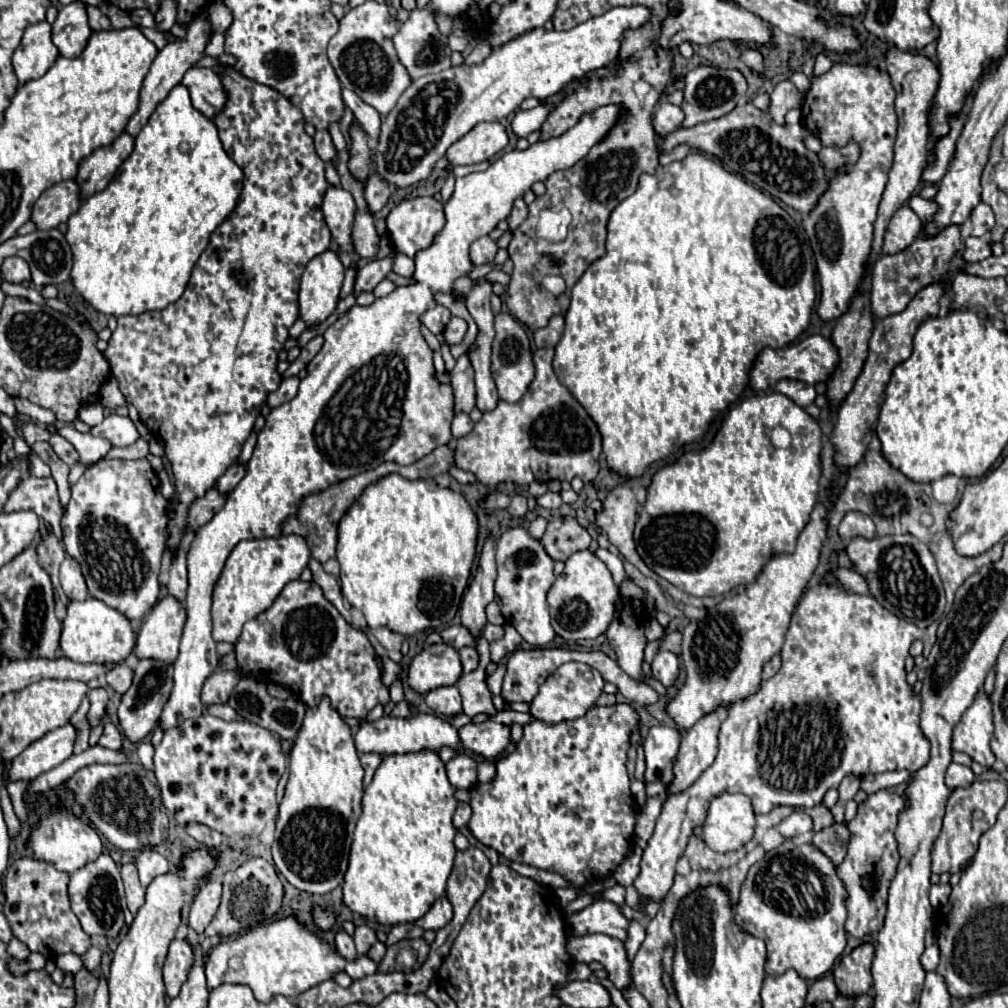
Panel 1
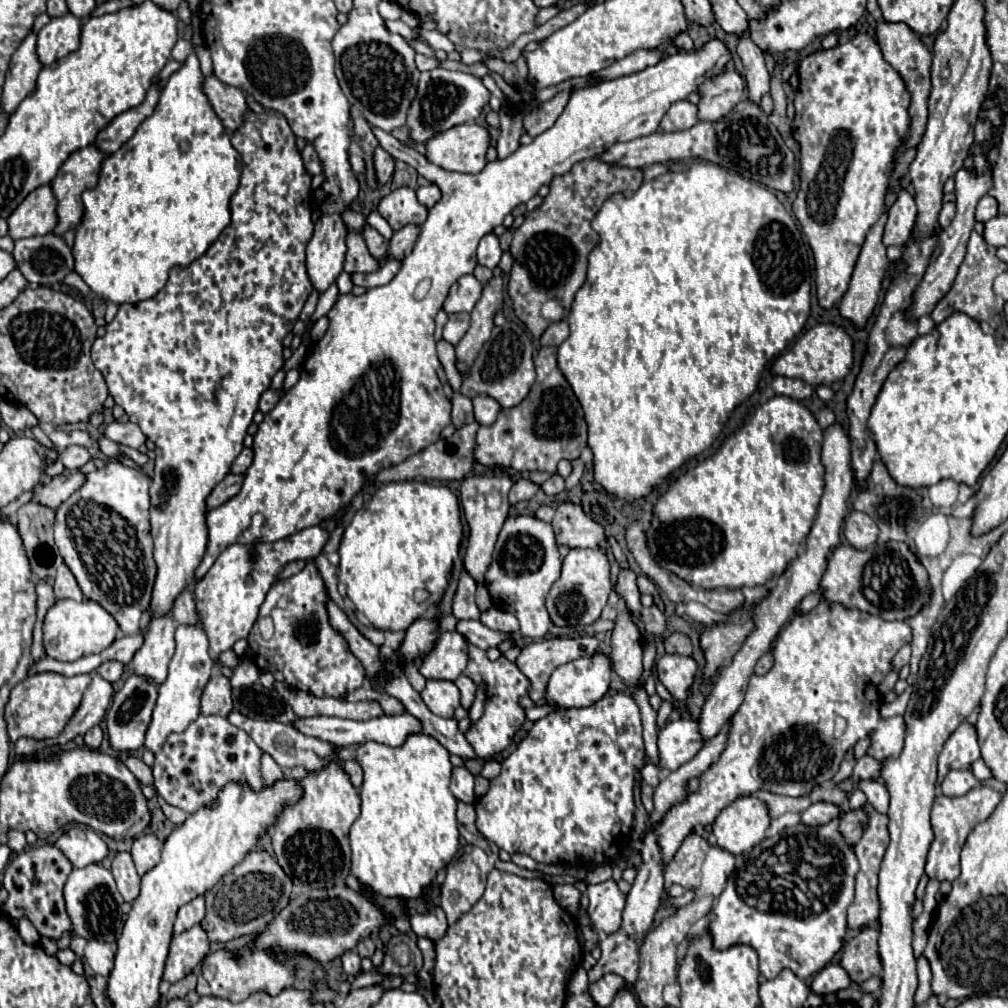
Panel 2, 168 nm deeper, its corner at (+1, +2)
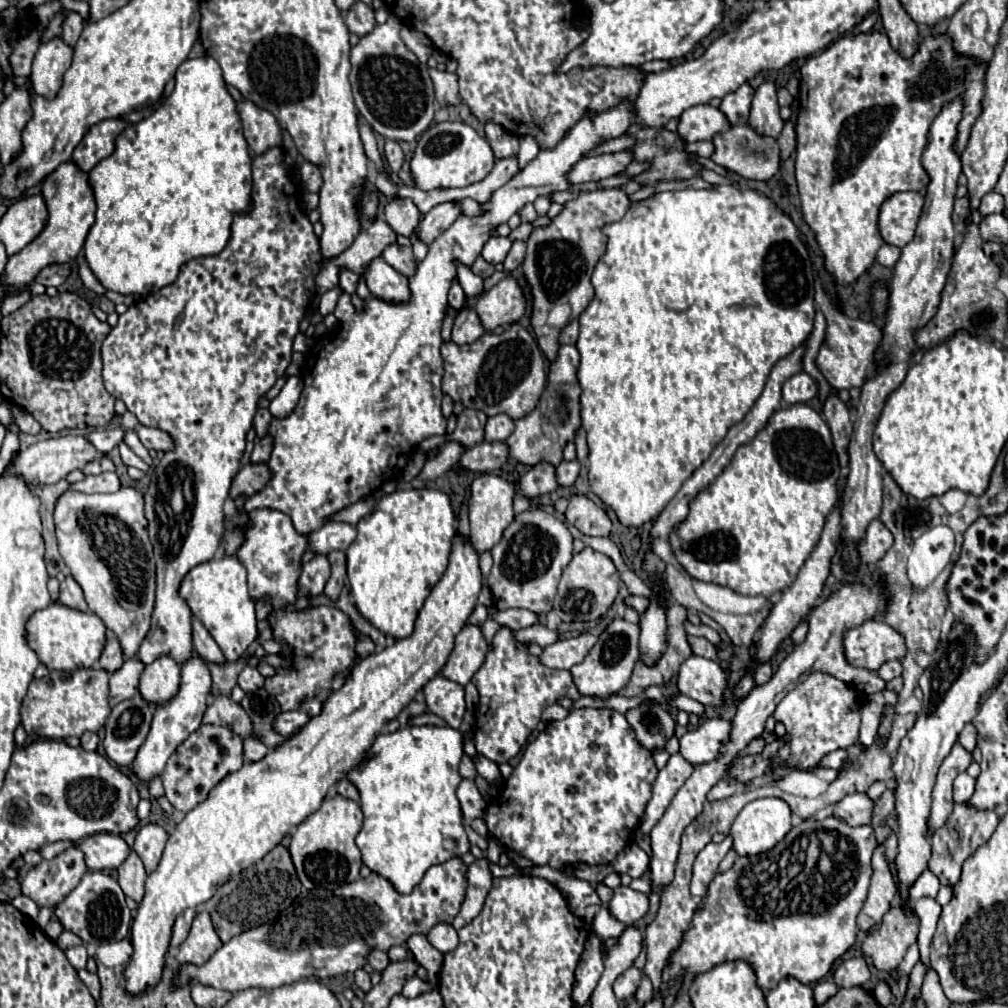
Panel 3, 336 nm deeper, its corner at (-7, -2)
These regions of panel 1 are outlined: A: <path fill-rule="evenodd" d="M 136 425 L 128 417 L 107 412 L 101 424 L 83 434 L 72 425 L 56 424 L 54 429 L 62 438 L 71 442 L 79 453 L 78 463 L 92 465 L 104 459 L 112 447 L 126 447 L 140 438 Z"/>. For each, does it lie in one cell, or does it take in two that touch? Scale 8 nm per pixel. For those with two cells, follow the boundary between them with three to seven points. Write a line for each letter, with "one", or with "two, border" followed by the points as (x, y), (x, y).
A: two, border (90, 433), (103, 437), (112, 446)

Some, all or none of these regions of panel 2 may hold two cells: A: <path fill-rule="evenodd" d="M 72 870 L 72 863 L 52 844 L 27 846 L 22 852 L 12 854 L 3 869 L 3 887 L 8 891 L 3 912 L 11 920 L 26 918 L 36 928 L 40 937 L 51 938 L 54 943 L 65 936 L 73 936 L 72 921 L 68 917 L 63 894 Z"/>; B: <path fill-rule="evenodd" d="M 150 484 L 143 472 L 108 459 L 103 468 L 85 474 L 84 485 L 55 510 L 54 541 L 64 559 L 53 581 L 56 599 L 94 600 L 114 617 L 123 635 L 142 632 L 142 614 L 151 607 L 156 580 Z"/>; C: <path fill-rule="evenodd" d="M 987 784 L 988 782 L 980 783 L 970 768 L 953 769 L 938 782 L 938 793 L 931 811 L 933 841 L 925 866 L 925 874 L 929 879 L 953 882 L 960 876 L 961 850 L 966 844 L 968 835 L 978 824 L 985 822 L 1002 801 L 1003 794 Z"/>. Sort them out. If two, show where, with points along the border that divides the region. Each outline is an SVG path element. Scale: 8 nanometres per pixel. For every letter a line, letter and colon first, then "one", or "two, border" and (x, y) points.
A: one
B: two, border (64, 562), (77, 581), (84, 597)
C: two, border (979, 784), (976, 784), (962, 795), (951, 796), (945, 795), (940, 791), (938, 792)

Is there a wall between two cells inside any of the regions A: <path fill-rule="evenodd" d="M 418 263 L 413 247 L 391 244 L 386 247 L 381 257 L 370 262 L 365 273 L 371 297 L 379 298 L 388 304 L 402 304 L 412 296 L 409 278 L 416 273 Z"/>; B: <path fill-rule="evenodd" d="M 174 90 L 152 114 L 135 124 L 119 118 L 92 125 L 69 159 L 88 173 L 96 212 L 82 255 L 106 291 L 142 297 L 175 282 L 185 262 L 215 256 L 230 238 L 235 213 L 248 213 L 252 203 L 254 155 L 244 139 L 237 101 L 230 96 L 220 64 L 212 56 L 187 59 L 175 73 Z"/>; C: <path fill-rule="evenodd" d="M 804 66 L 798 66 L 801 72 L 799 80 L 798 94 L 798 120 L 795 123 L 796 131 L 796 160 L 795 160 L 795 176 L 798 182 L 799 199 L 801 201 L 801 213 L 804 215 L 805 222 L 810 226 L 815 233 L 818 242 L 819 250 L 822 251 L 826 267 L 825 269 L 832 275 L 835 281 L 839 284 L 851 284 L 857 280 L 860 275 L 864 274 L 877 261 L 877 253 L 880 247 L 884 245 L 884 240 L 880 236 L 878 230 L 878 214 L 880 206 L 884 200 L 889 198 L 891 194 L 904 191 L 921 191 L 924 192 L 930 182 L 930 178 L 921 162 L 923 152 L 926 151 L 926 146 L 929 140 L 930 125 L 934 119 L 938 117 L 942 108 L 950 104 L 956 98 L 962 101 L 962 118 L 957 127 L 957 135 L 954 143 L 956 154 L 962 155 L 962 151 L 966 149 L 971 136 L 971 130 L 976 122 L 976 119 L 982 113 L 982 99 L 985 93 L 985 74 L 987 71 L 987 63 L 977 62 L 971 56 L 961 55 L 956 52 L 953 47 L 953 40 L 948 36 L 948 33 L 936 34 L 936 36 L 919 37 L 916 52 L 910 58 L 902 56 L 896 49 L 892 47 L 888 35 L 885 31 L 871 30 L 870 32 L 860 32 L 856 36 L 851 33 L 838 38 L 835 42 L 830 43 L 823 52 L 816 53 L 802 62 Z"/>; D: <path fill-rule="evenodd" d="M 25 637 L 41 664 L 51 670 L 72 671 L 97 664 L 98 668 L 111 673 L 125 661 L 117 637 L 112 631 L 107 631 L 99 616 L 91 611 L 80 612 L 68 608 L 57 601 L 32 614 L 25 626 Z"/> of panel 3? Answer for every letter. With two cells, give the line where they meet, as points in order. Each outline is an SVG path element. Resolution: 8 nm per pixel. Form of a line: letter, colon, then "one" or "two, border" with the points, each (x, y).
A: two, border (380, 257), (394, 268), (408, 279)
B: two, border (127, 123), (115, 136), (113, 150), (86, 172)
C: one
D: two, border (107, 631), (103, 648), (96, 661), (97, 663)

